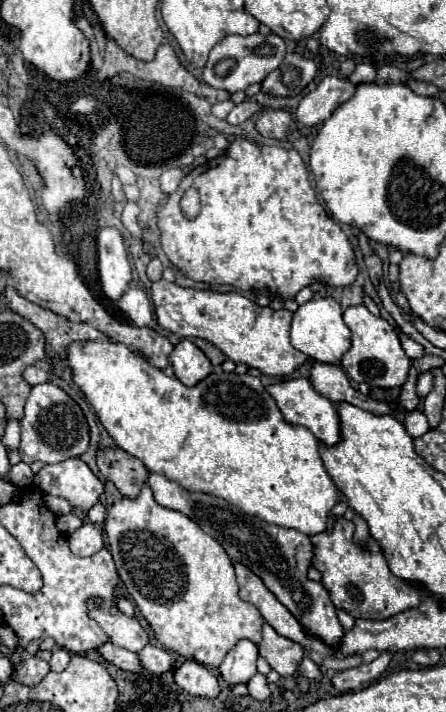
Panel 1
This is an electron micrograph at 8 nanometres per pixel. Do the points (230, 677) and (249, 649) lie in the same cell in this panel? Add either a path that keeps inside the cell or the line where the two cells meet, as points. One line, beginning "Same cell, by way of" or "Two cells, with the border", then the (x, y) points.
Same cell, by way of (232, 677)

